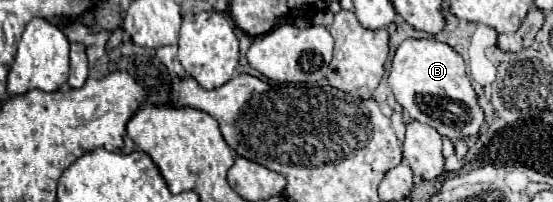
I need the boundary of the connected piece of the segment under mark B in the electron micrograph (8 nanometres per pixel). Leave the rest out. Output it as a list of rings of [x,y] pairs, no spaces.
[[[404,40],[394,54],[388,82],[394,98],[412,120],[436,128],[440,136],[452,142],[478,136],[484,126],[484,110],[466,76],[464,60],[458,52],[452,52],[448,44],[436,40]]]

